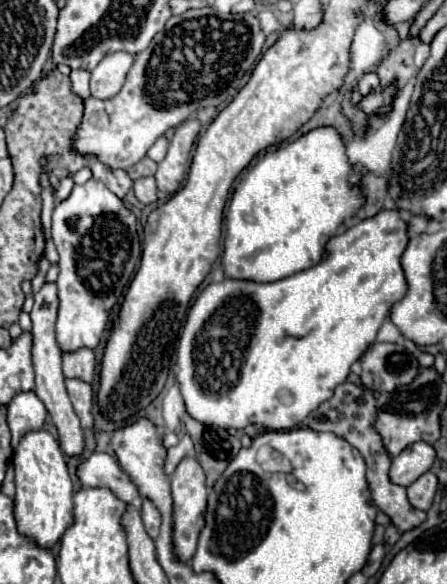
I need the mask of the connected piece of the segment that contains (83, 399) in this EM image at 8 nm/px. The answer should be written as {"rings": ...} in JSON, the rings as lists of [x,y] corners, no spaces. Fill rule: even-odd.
{"rings":[[[65,379],[67,385],[67,393],[71,397],[73,409],[81,419],[83,429],[93,425],[93,415],[91,415],[91,407],[93,407],[93,389],[89,383],[81,381],[81,379]]]}

